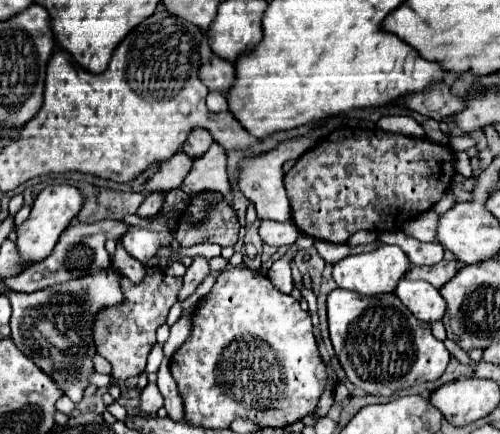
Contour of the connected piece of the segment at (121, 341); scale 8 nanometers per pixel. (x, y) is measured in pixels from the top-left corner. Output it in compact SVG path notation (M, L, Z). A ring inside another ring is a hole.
M164 271L146 275L142 283L132 283L130 279L120 279L120 289L124 301L98 311L94 321L94 345L96 353L110 361L114 379L136 377L146 369L146 359L156 345L156 329L166 323L166 315L174 301L178 301L178 291L182 287L180 277L170 277ZM106 323L106 325L104 325Z

